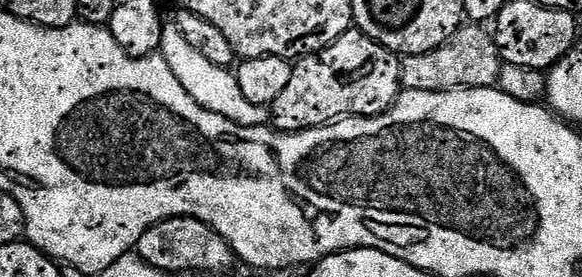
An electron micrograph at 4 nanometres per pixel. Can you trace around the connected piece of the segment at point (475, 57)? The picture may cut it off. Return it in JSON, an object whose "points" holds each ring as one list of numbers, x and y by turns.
{"points":[[468,23,450,35,434,51,409,53,400,62,400,83,410,91,441,93,451,89,491,89,497,84,502,66,495,36,487,28]]}

